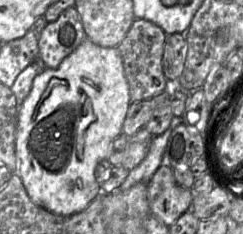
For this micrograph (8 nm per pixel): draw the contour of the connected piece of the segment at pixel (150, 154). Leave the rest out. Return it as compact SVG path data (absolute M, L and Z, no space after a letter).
M173 116L169 127L153 137L145 158L131 169L117 191L126 191L139 182L147 182L163 164L163 153L172 131L182 123L182 116Z

